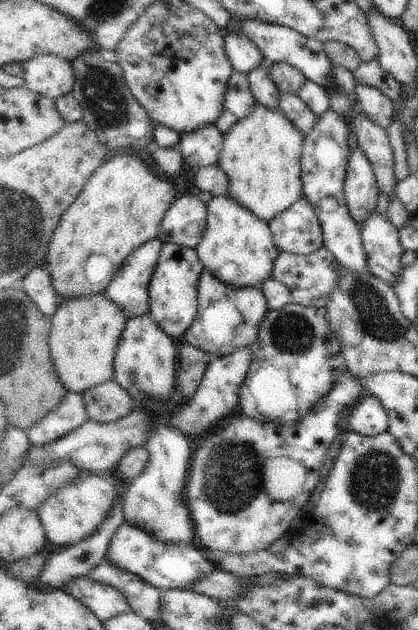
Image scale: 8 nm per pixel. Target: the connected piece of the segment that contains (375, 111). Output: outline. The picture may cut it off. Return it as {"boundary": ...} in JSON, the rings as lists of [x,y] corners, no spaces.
{"boundary":[[[355,79],[355,90],[358,94],[359,108],[364,115],[384,129],[393,122],[395,117],[394,103],[378,88],[361,84]]]}

